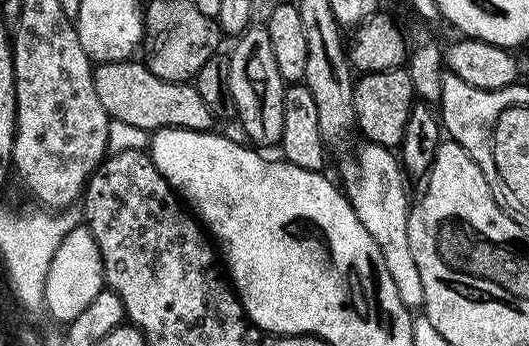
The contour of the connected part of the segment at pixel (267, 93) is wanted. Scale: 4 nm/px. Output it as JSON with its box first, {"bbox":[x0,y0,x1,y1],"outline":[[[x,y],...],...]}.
{"bbox":[226,24,286,147],"outline":[[[252,24],[233,42],[236,43],[232,46],[232,55],[229,56],[228,62],[226,61],[226,81],[228,96],[232,100],[235,117],[240,117],[237,118],[238,125],[244,130],[249,143],[257,142],[257,144],[252,143],[257,147],[275,147],[282,136],[282,100],[284,99],[286,83],[282,72],[278,72],[278,60],[274,60],[274,48],[270,48],[270,36],[263,25]]]}

